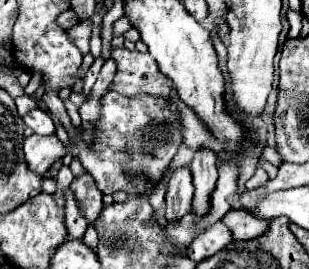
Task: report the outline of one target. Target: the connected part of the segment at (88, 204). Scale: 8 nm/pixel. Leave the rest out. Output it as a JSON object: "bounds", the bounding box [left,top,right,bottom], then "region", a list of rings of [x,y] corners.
{"bounds":[71,173,103,225],"region":[[[83,173],[79,177],[73,179],[71,189],[75,193],[75,197],[81,201],[81,211],[85,215],[85,219],[89,221],[89,225],[93,225],[93,221],[97,219],[97,215],[103,209],[103,193],[99,191],[97,183],[93,183],[89,173]]]}

